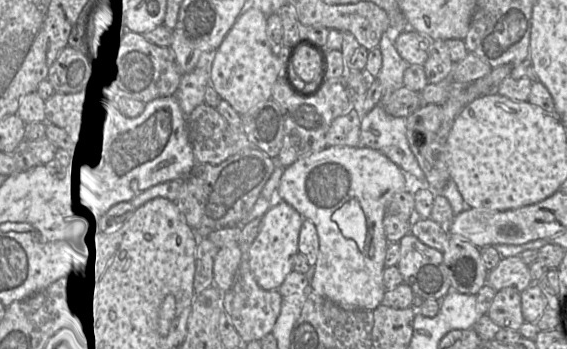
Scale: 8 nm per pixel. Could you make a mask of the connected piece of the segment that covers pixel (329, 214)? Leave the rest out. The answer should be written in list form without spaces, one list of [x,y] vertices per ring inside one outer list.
[[[331,146],[299,158],[285,167],[278,193],[305,220],[312,221],[317,229],[319,252],[313,266],[310,289],[321,294],[346,310],[373,311],[382,304],[387,289],[384,285],[388,239],[383,220],[394,194],[406,191],[402,169],[378,150],[364,146]]]

